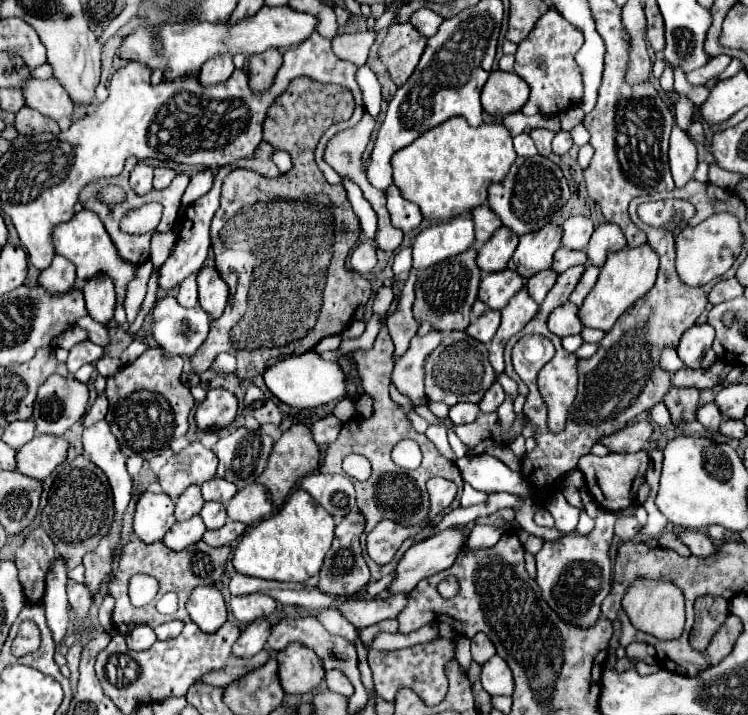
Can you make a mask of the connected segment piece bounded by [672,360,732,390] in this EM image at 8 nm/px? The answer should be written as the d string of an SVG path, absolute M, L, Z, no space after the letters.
M716 362L712 364L708 370L690 370L690 368L680 368L678 372L674 372L672 384L678 388L712 388L716 384L720 384L726 374L732 370L732 366L728 362Z

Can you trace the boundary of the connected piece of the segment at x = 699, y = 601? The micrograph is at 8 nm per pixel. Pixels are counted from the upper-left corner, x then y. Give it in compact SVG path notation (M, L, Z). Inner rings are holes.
M710 594L700 596L700 598L696 598L694 612L696 612L696 620L694 620L694 628L690 632L690 642L692 642L692 648L706 652L714 634L720 630L720 626L724 624L724 620L730 614L728 600L724 600L720 596L710 596Z

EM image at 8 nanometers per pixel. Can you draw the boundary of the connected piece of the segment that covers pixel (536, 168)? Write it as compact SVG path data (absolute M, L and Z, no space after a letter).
M532 156L532 158L516 158L508 176L502 182L490 184L488 188L488 204L498 214L502 224L516 234L528 234L540 230L544 224L550 222L550 218L568 202L570 190L568 182L562 176L562 170L544 156Z

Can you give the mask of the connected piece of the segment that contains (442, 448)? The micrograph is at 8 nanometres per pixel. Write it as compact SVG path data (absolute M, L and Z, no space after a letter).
M446 418L440 424L429 426L425 434L434 443L440 454L455 462L457 458L450 447L447 436L447 428L450 426L452 426L452 422L449 418Z

